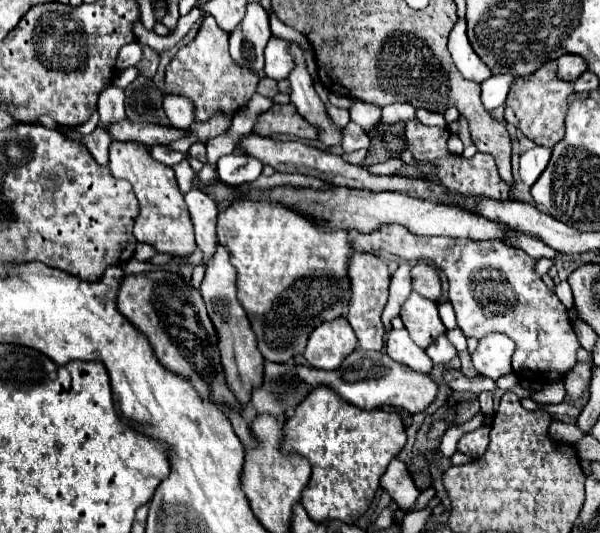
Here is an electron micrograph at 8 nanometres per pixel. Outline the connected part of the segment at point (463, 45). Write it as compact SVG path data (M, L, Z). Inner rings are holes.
M457 18L451 34L449 34L449 52L453 56L455 66L459 72L473 82L483 82L491 76L489 68L479 60L479 56L473 52L467 34L465 34L465 20Z

